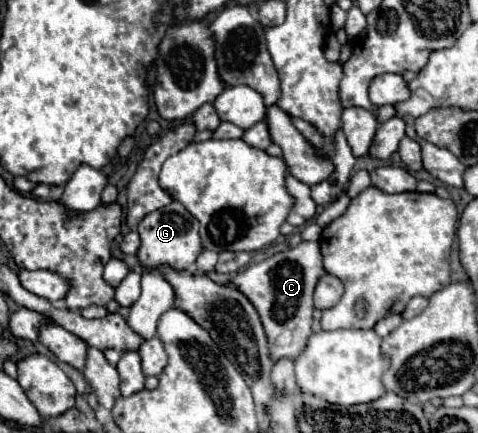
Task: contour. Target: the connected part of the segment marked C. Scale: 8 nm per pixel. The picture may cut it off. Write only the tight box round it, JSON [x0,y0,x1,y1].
[233,241,325,361]

